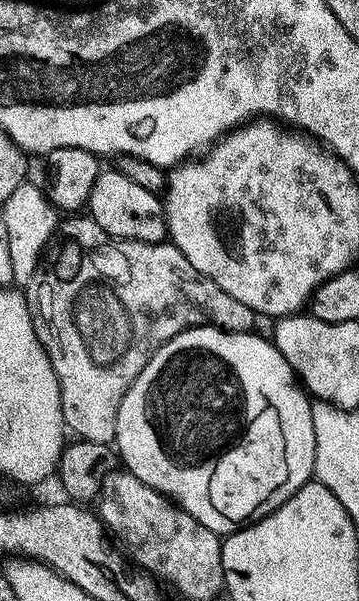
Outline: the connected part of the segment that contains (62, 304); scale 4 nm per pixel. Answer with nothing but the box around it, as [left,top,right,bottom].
[26,215,258,445]

